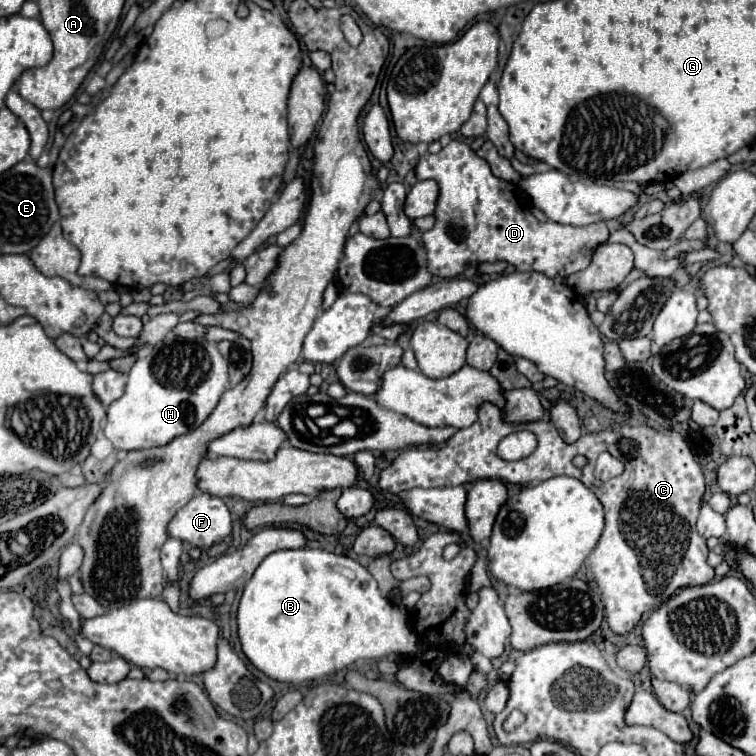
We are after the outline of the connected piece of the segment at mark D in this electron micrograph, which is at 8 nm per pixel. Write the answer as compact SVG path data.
M451 140L441 152L437 154L423 154L415 168L417 180L435 180L439 184L439 198L435 206L435 226L427 232L423 232L421 240L427 250L427 270L431 270L433 276L441 278L455 278L457 274L463 274L469 262L497 262L505 260L513 264L519 272L523 270L535 270L541 274L563 276L567 278L573 272L579 272L589 266L591 256L599 244L603 244L609 236L609 230L605 222L595 222L587 226L565 226L557 222L537 222L537 218L531 214L531 202L521 194L521 188L513 182L505 182L497 176L493 176L487 160L479 158L469 144L461 140Z

